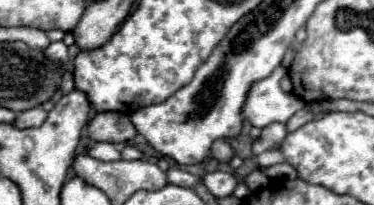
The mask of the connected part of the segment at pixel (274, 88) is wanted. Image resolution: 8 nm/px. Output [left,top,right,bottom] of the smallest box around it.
[242,66,304,128]

